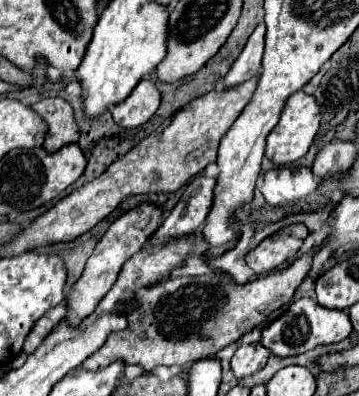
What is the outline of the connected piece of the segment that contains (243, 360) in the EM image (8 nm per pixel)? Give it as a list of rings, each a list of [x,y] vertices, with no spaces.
[[[258,342],[258,344],[242,344],[236,354],[232,356],[232,370],[236,378],[250,376],[266,366],[270,352]]]

